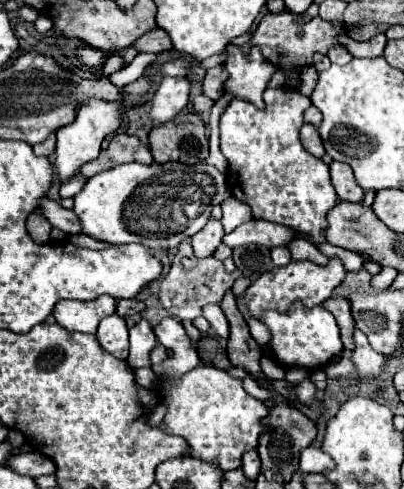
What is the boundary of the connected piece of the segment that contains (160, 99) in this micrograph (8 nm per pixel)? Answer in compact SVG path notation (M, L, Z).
M163 77L153 95L153 107L149 113L155 125L171 121L189 103L189 93L191 81L187 77Z

